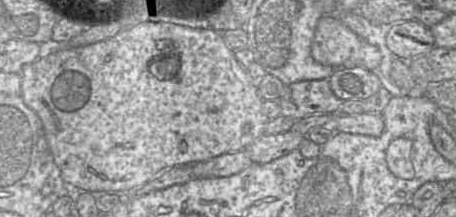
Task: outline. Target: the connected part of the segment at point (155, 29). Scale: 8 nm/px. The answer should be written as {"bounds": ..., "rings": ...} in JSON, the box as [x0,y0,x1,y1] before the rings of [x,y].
{"bounds":[20,21,270,197],"rings":[[[147,21],[139,23],[129,29],[126,29],[111,38],[87,46],[72,49],[47,49],[37,60],[28,65],[25,65],[22,68],[20,74],[22,78],[23,101],[29,108],[31,108],[34,112],[37,113],[37,115],[42,121],[49,148],[51,150],[56,165],[60,169],[62,179],[67,184],[67,186],[72,190],[86,191],[95,195],[96,197],[105,193],[125,194],[144,185],[145,183],[153,179],[156,175],[158,175],[160,172],[164,171],[165,169],[169,169],[170,167],[178,165],[192,165],[194,163],[207,161],[223,153],[244,149],[253,141],[255,141],[262,135],[265,135],[265,126],[267,122],[270,121],[263,112],[263,99],[259,94],[259,90],[250,82],[247,70],[240,65],[240,63],[235,58],[234,51],[230,49],[224,42],[223,33],[216,32],[213,29],[190,28],[169,22]]]}

